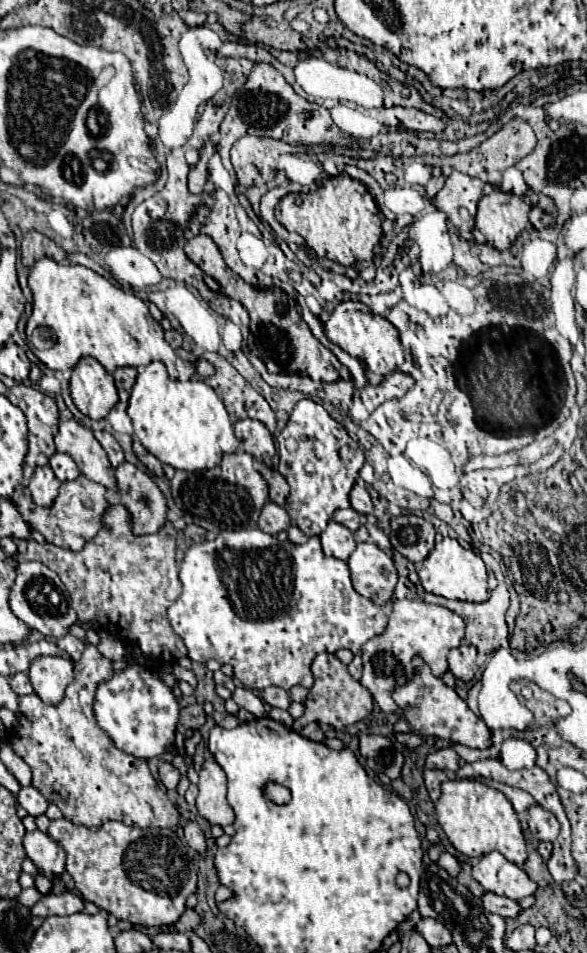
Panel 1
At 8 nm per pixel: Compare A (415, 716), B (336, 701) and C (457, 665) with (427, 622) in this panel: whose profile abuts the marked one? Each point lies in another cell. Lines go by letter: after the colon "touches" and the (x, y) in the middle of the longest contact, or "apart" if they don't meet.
A: touches (411, 677)
B: touches (367, 690)
C: touches (448, 654)

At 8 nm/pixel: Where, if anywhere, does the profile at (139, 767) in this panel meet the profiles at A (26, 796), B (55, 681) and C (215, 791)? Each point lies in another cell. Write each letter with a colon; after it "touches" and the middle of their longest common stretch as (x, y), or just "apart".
A: touches (40, 793)
B: touches (64, 692)
C: apart

